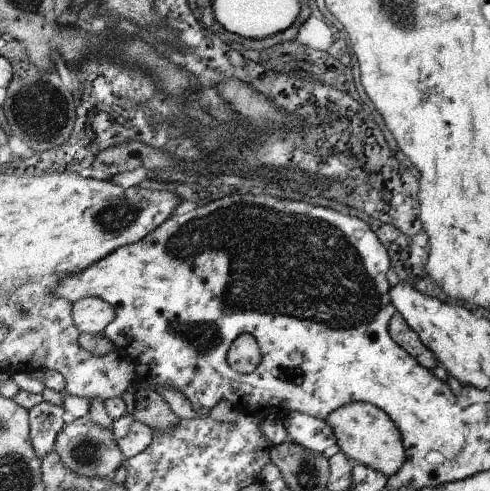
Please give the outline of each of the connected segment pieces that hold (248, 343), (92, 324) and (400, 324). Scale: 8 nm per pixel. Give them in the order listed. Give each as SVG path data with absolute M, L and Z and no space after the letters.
M247 334L241 336L237 342L233 342L227 354L227 364L241 376L253 374L261 362L263 362L263 352L259 350L259 344Z
M81 298L73 302L73 322L75 328L79 328L79 334L103 334L105 326L111 326L115 322L115 308L99 298Z
M397 312L391 316L389 326L387 326L387 332L389 332L389 338L393 340L393 344L397 344L397 346L399 346L407 356L411 356L421 368L425 368L425 370L431 372L435 366L439 366L439 364L435 362L433 354L419 342L417 334L415 334L411 328L407 328L407 324L403 322L403 318L401 318Z

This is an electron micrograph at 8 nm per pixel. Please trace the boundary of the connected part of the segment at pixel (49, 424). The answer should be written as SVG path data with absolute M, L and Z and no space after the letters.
M41 402L31 408L31 444L35 446L35 456L43 460L53 452L55 438L63 424L63 408L49 402Z

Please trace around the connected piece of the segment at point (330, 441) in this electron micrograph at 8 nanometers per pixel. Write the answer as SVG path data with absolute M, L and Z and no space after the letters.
M301 412L287 414L285 432L291 442L295 442L301 448L311 450L315 454L323 454L329 446L337 444L331 426L325 420L317 420L307 414L301 414Z

